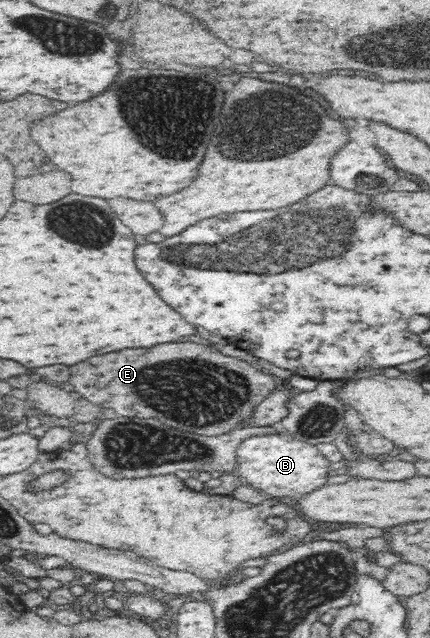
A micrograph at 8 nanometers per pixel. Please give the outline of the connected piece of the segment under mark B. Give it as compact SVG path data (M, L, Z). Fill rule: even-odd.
M288 433L259 434L244 439L237 448L238 476L250 486L274 499L292 501L323 486L329 475L329 461L315 446L291 437Z

